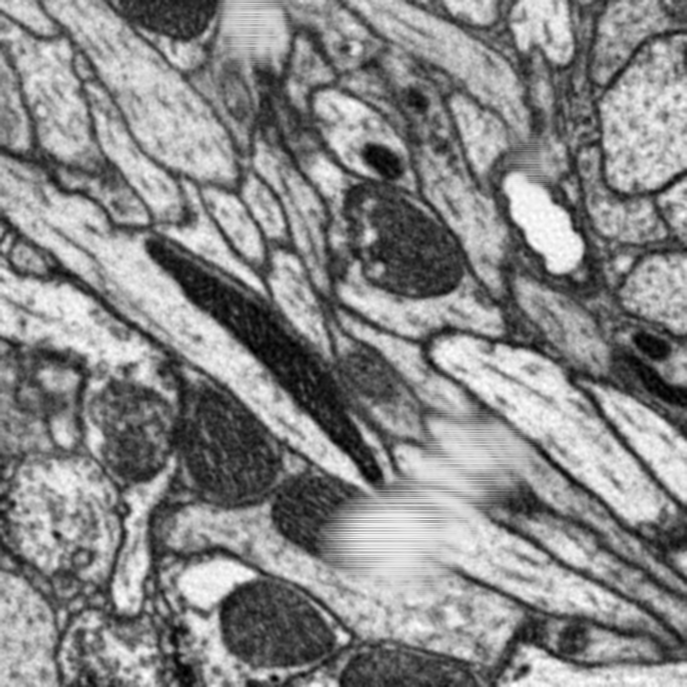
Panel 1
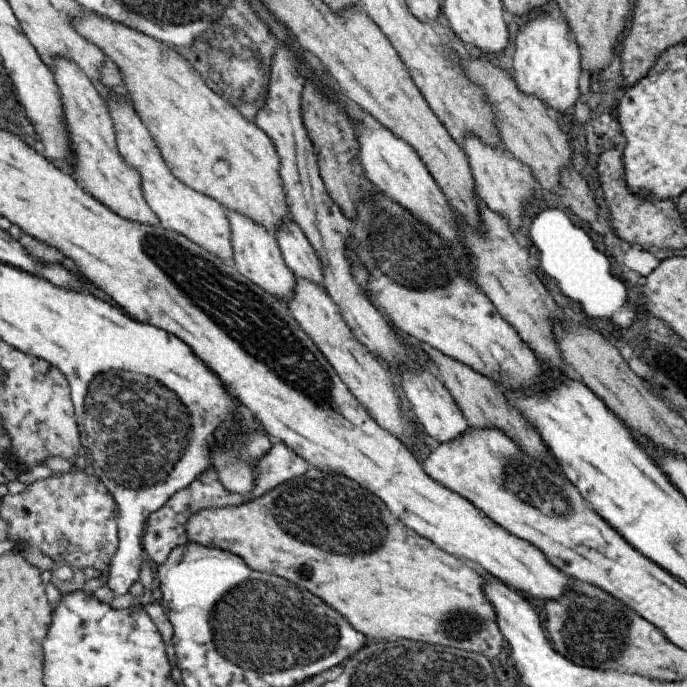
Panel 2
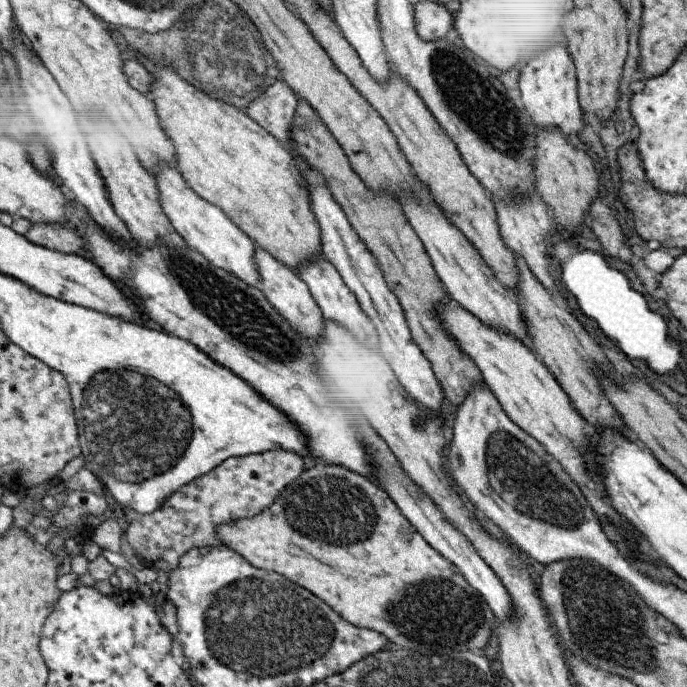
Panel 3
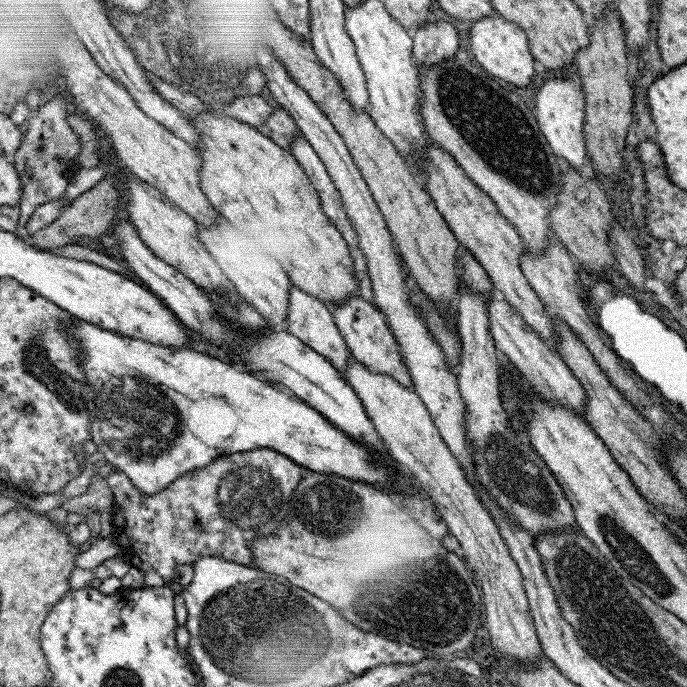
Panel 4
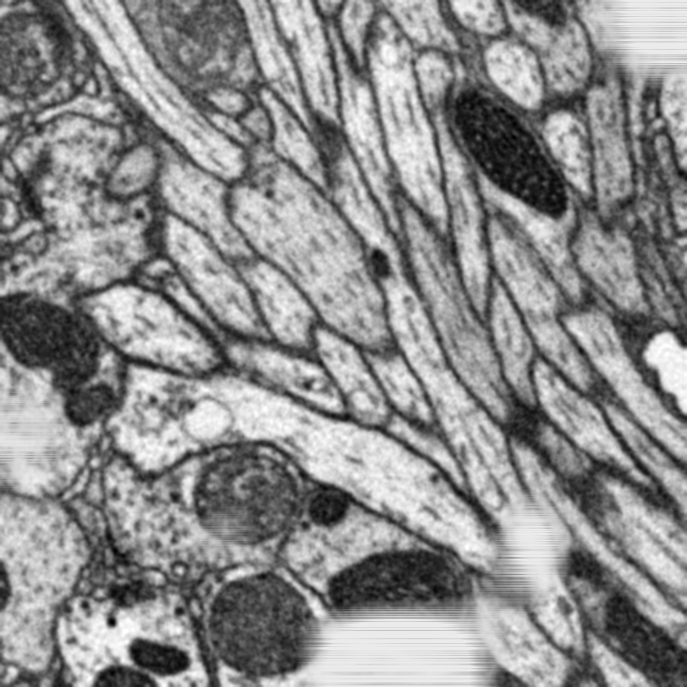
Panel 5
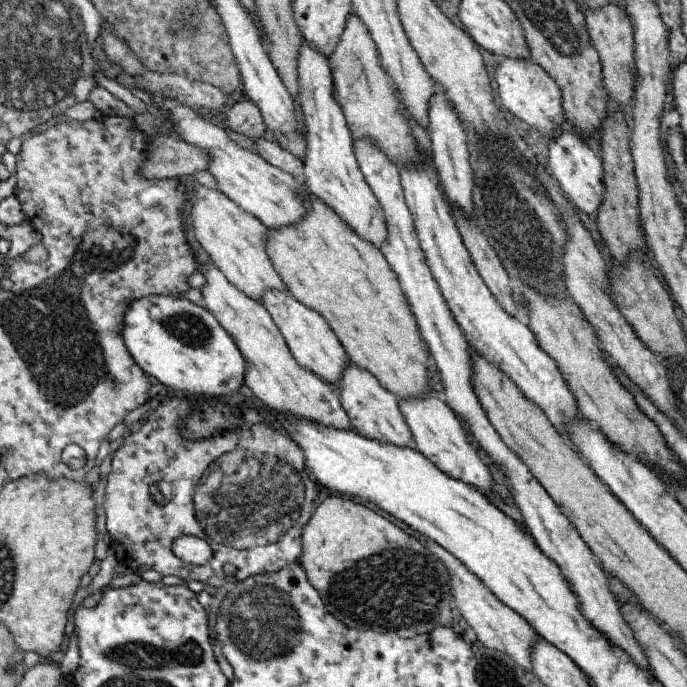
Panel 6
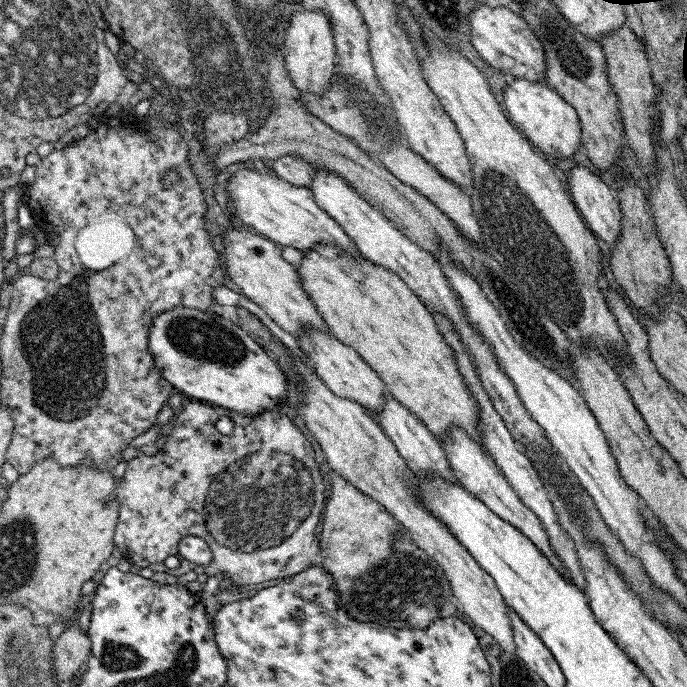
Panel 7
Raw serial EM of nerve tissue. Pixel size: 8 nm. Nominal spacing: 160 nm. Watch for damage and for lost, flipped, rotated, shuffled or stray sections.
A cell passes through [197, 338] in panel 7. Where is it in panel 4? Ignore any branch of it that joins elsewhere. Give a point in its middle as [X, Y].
[87, 292]

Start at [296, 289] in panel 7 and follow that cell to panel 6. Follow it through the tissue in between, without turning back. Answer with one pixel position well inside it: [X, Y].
[236, 242]

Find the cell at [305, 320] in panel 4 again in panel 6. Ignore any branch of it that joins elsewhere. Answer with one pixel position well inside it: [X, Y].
[375, 414]

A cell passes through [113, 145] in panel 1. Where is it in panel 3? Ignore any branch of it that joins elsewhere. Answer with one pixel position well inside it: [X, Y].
[205, 228]

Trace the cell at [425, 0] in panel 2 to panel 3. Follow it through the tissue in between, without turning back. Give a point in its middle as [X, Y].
[432, 22]

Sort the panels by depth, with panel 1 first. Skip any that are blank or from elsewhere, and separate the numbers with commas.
1, 2, 3, 4, 5, 6, 7

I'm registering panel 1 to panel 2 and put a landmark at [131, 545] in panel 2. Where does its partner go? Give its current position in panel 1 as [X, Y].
[135, 542]

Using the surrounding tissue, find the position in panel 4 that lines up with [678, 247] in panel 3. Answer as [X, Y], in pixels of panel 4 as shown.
[679, 251]

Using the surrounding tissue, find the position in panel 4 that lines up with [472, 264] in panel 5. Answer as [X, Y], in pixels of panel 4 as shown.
[470, 261]

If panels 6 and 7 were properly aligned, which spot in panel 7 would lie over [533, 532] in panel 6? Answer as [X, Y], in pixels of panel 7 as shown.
[536, 540]

